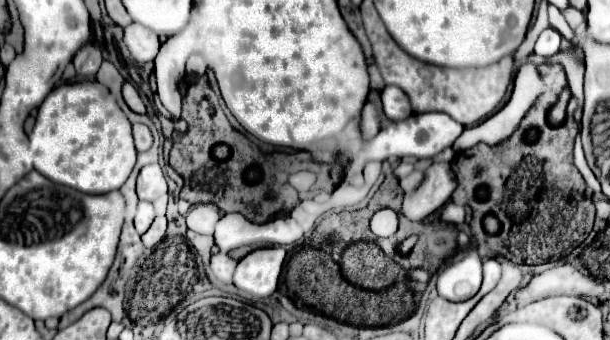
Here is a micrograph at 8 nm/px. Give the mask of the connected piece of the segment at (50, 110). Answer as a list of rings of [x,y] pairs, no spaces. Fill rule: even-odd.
[[[81,81],[81,83],[67,83],[55,87],[47,99],[41,103],[35,127],[31,135],[27,135],[29,151],[27,157],[35,169],[53,179],[53,183],[61,183],[65,187],[73,187],[81,193],[89,195],[103,195],[109,191],[119,189],[125,179],[131,175],[135,165],[135,145],[131,137],[131,123],[125,117],[119,101],[111,97],[111,93],[97,81]]]

